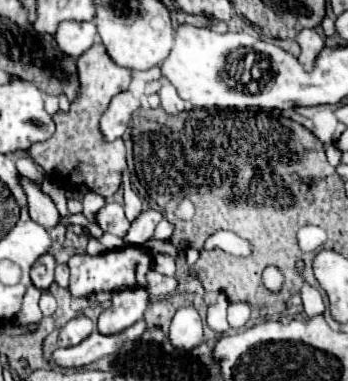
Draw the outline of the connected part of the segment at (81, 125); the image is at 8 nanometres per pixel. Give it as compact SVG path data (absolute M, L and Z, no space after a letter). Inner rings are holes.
M101 42L93 44L85 54L77 58L77 70L81 86L75 104L71 104L71 110L67 114L57 112L53 116L53 122L57 126L53 138L41 144L33 144L27 154L37 164L41 164L45 172L53 176L63 188L75 188L77 184L87 184L93 192L111 198L121 184L121 172L127 170L125 144L123 140L105 142L99 134L97 124L101 114L107 110L111 98L129 88L131 70L111 62L111 56L107 54Z

